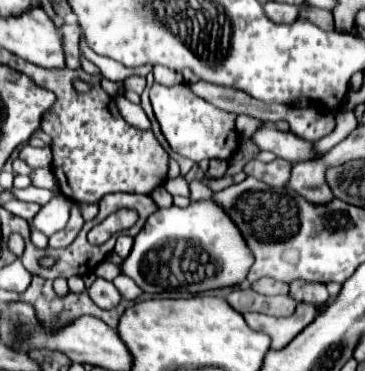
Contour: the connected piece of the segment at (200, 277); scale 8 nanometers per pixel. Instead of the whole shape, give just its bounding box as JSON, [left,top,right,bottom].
[121,201,253,293]

